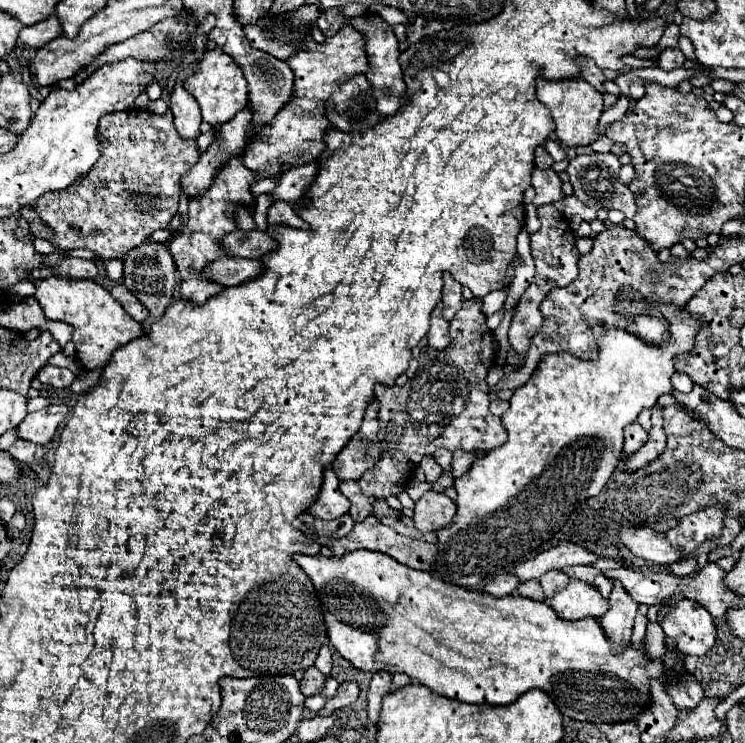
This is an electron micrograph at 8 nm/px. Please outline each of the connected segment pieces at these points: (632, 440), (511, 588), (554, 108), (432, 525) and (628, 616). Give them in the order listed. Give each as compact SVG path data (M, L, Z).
M632 423L624 431L624 453L638 451L648 441L648 433L640 427L640 423Z
M500 573L496 575L490 583L484 585L482 593L486 595L492 595L492 597L504 597L504 595L512 595L516 593L516 587L518 587L518 579L510 573Z
M572 79L572 81L538 81L538 99L552 111L554 123L556 123L556 139L558 143L566 147L584 147L594 143L600 137L598 121L604 109L602 93L598 93L590 83L584 79Z
M428 491L416 501L414 525L422 533L438 531L446 527L454 515L456 515L456 503L450 497L446 497L444 493Z
M614 583L608 603L610 603L610 607L608 607L606 615L600 617L600 625L606 633L606 637L612 641L612 649L616 653L620 653L630 643L638 603L634 599L630 599L630 595L622 589L620 583Z

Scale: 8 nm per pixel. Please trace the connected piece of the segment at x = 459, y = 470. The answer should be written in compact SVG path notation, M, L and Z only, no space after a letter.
M454 451L452 455L454 455L452 457L452 475L454 477L462 477L464 473L468 473L470 465L476 461L472 451L468 451L468 453L466 451Z

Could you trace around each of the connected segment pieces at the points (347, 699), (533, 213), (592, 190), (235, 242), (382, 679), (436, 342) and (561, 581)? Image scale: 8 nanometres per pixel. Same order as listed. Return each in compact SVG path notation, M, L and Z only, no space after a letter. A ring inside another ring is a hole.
M342 681L340 689L338 689L338 695L334 699L328 699L328 703L320 711L320 715L330 715L332 711L354 703L358 699L358 695L360 695L360 685L356 681Z
M533 203L527 204L525 207L525 229L530 233L535 233L540 229L541 223L537 216L537 207Z
M592 153L592 155L578 155L570 161L568 165L568 175L570 175L570 183L574 187L574 195L596 209L618 209L622 211L628 219L634 217L636 213L636 203L634 203L634 195L632 191L620 181L618 171L620 171L620 161L614 153Z
M234 231L228 233L222 241L222 249L230 257L244 257L244 259L258 259L264 253L276 249L276 243L268 237L266 231Z
M378 671L374 673L368 689L368 717L376 725L378 723L378 713L380 713L380 701L386 693L390 693L390 673Z
M436 305L430 317L430 329L428 329L428 345L434 349L446 349L450 345L448 335L448 321L442 317L442 305Z
M554 569L554 571L548 571L548 573L544 573L542 577L540 577L540 585L542 585L542 589L544 589L544 603L548 603L550 601L550 597L554 597L564 585L568 583L568 575L564 575L562 571L558 571L558 569Z

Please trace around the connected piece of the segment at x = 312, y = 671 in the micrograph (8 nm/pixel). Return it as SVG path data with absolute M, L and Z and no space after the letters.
M310 667L304 671L304 679L300 681L300 689L304 697L312 697L318 691L322 691L326 685L326 675L322 675L316 667Z

